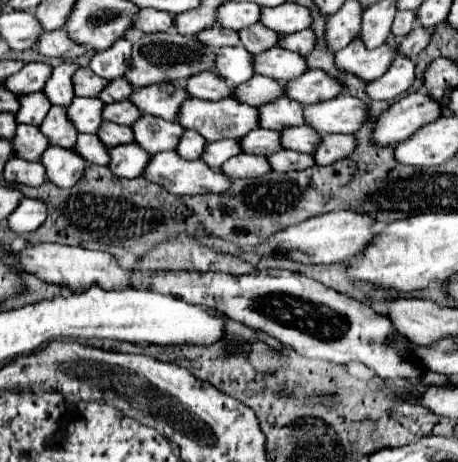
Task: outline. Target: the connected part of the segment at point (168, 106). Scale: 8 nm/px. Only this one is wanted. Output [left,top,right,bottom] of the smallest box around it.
[128,82,188,122]

